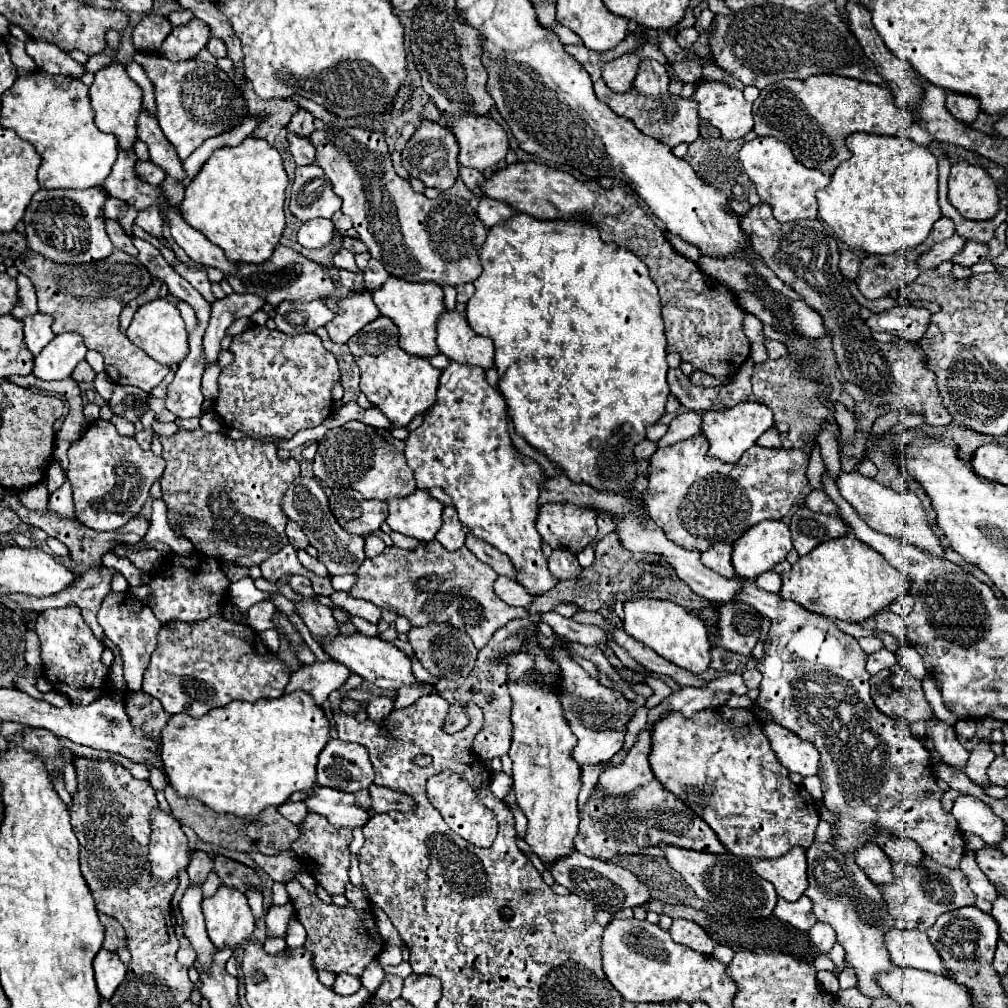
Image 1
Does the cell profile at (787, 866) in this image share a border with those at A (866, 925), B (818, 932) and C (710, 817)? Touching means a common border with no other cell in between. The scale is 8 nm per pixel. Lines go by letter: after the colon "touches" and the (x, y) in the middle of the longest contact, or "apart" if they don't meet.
A: touches (806, 872)
B: apart
C: touches (780, 855)

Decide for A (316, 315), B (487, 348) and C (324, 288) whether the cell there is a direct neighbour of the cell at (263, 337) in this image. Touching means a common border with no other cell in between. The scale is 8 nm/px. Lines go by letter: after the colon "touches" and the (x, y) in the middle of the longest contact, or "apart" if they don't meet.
A: touches (293, 335)
B: apart
C: apart

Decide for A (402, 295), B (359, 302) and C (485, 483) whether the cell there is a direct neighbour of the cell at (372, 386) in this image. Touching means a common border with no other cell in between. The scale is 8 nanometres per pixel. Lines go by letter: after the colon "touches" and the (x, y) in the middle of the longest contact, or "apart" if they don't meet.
A: touches (398, 338)
B: touches (361, 328)
C: touches (436, 392)

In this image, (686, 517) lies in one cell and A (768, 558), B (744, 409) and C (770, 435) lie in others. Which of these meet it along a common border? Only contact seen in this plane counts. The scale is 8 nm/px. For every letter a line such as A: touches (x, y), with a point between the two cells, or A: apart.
A: touches (754, 525)
B: touches (717, 458)
C: touches (768, 447)

